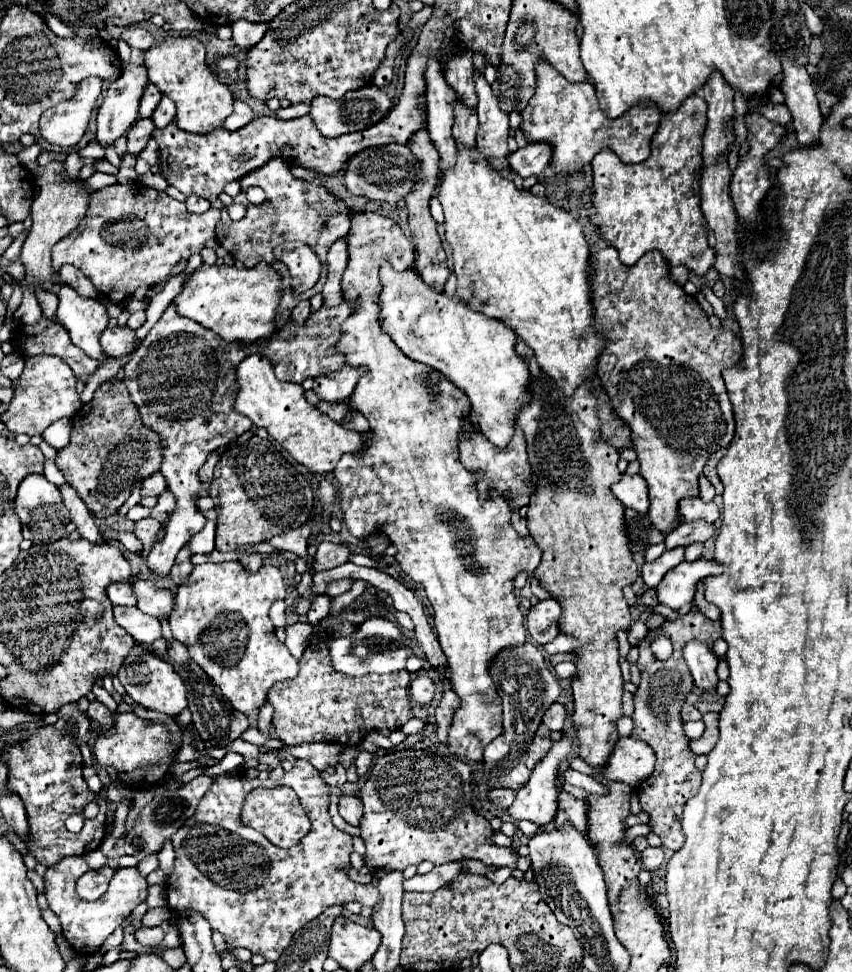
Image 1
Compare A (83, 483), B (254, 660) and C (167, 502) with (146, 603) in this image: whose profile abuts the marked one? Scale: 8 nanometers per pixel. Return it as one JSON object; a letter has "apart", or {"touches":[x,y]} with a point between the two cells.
{"A":"apart","B":{"touches":[173,607]},"C":"apart"}

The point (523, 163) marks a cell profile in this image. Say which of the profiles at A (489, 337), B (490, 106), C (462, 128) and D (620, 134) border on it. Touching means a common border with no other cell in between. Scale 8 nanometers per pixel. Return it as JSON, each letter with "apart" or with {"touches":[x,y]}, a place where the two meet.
{"A":"apart","B":{"touches":[508,163]},"C":"apart","D":{"touches":[549,144]}}

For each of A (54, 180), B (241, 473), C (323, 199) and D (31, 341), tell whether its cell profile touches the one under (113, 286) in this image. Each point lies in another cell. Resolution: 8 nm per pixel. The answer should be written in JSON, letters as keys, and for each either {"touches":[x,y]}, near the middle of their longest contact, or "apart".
{"A":{"touches":[68,234]},"B":"apart","C":{"touches":[217,223]},"D":"apart"}

